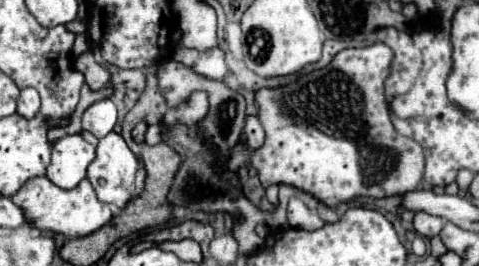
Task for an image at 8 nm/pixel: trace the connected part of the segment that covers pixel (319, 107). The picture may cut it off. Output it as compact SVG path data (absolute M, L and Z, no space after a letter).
M375 43L361 49L343 49L327 67L305 73L289 85L257 89L255 101L259 105L259 119L265 129L265 143L259 149L251 149L247 145L247 135L241 133L239 145L231 149L231 157L227 159L227 169L237 173L241 167L253 165L263 187L273 183L291 185L313 195L327 207L335 207L353 197L381 199L415 191L423 179L425 153L417 141L399 135L391 125L385 99L385 79L391 73L391 61L393 51L385 43Z

